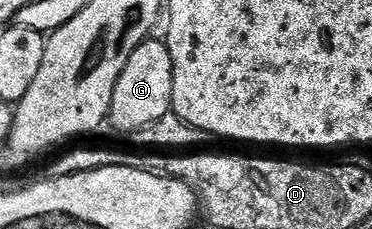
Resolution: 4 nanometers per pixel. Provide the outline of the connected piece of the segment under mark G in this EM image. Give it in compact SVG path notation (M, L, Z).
M160 38L144 39L131 53L119 81L115 81L115 93L111 97L108 122L117 131L132 133L159 121L170 114L173 105L173 62L169 47Z

